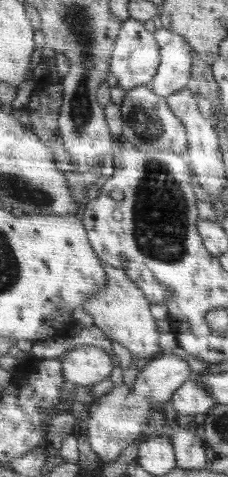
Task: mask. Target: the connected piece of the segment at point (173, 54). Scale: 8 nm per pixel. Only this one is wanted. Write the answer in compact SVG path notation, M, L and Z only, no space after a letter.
M163 27L154 34L162 47L163 63L150 85L156 94L172 96L196 83L193 78L194 48L182 34L173 29Z

